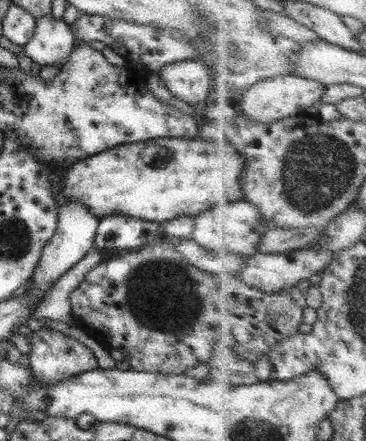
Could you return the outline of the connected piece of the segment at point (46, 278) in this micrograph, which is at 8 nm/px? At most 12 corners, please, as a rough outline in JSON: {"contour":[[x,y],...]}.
{"contour":[[68,199],[28,281],[43,292],[94,249],[97,219]]}

